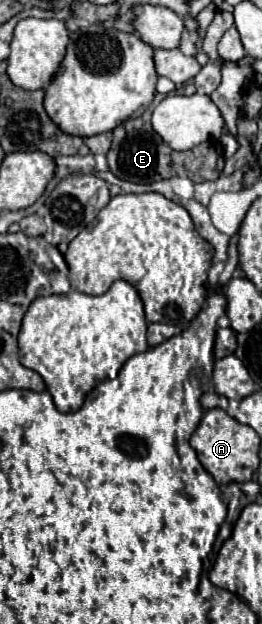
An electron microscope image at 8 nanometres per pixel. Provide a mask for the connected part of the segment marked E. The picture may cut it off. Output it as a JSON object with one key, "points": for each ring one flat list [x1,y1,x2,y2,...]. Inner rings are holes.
{"points":[[156,94,156,100,144,110,140,118,130,118,114,130,112,148,106,154,110,172,128,182,158,182,158,180,172,178,172,176,188,176,192,182,206,182,206,180,218,178,220,174,216,172,216,160,220,152,218,152,216,142,202,142,194,146,192,150,176,152,176,150,170,150,170,146,166,146,162,138,158,138,158,134,154,134,150,116,152,116,154,106,162,98,164,98,162,94]]}

